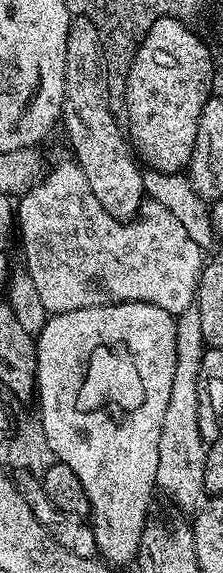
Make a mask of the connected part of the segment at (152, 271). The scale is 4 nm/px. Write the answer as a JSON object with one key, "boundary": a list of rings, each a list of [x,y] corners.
{"boundary":[[[69,162],[56,164],[47,175],[45,172],[30,190],[25,191],[20,196],[16,203],[16,231],[17,234],[18,231],[22,234],[22,255],[26,258],[24,271],[25,274],[29,275],[32,285],[36,285],[36,293],[40,295],[40,305],[44,305],[46,312],[55,315],[70,310],[88,309],[89,306],[108,306],[113,303],[132,301],[151,303],[175,317],[191,310],[196,303],[198,282],[202,276],[204,266],[204,258],[202,259],[202,255],[204,255],[203,248],[198,247],[196,241],[192,241],[192,237],[188,237],[184,225],[180,225],[180,221],[176,221],[176,217],[172,217],[172,213],[168,213],[168,209],[164,209],[164,205],[153,201],[143,202],[137,216],[129,221],[113,219],[100,205],[100,201],[96,201],[92,189],[88,189],[88,181],[81,169],[78,168],[77,162]]]}

